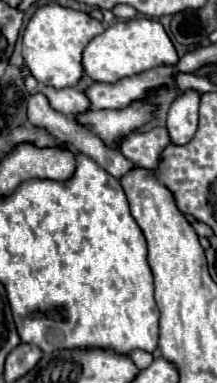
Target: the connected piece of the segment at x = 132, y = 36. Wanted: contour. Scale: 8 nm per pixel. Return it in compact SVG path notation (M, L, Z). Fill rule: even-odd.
M132 18L112 24L102 34L98 34L84 48L82 54L84 74L94 82L102 82L102 84L114 84L122 78L142 74L156 66L176 66L176 62L178 62L178 54L164 26L158 20L150 20L150 18L138 18L138 20Z

